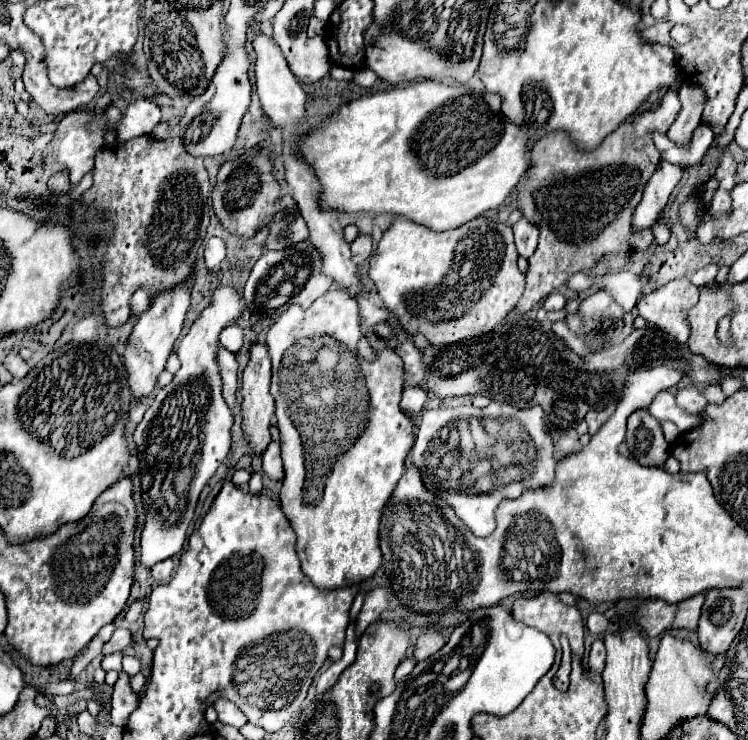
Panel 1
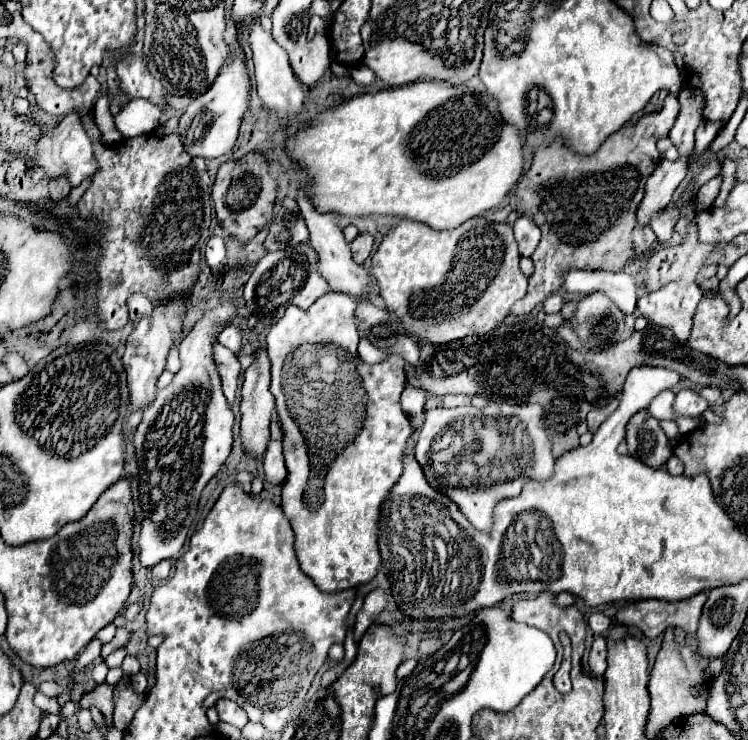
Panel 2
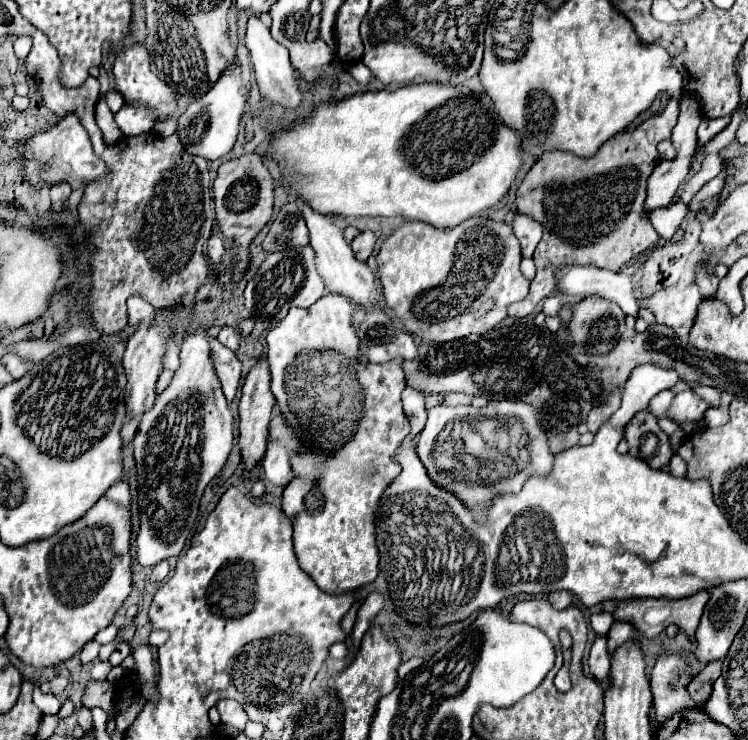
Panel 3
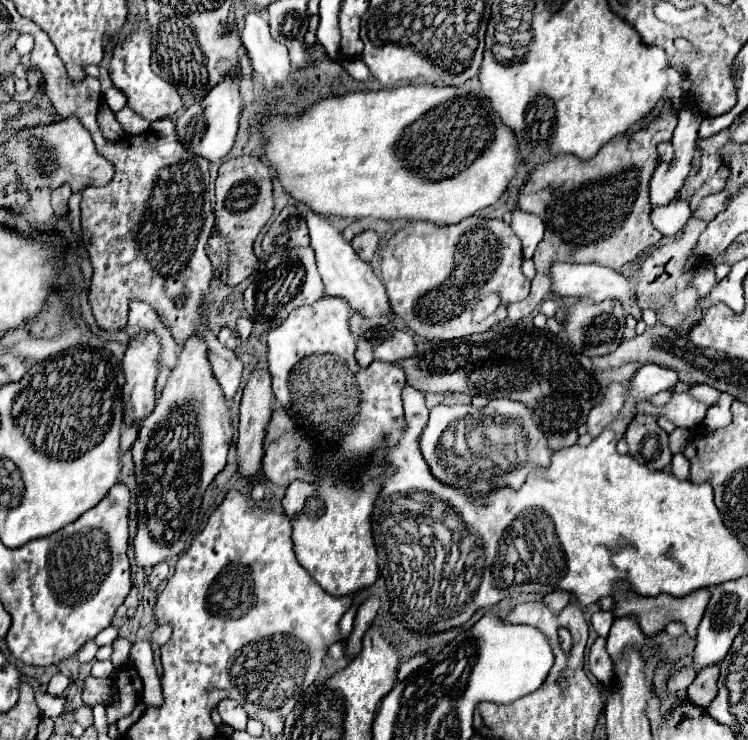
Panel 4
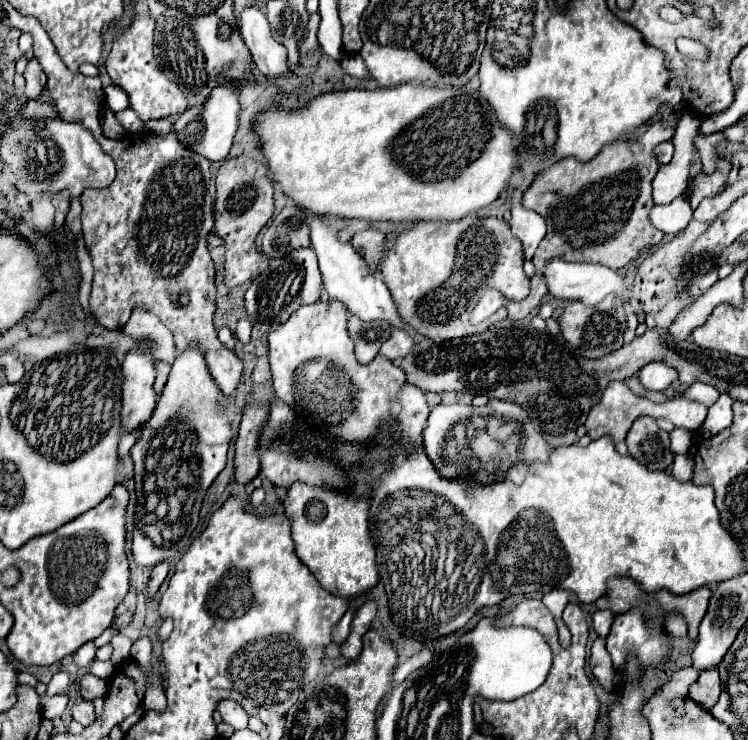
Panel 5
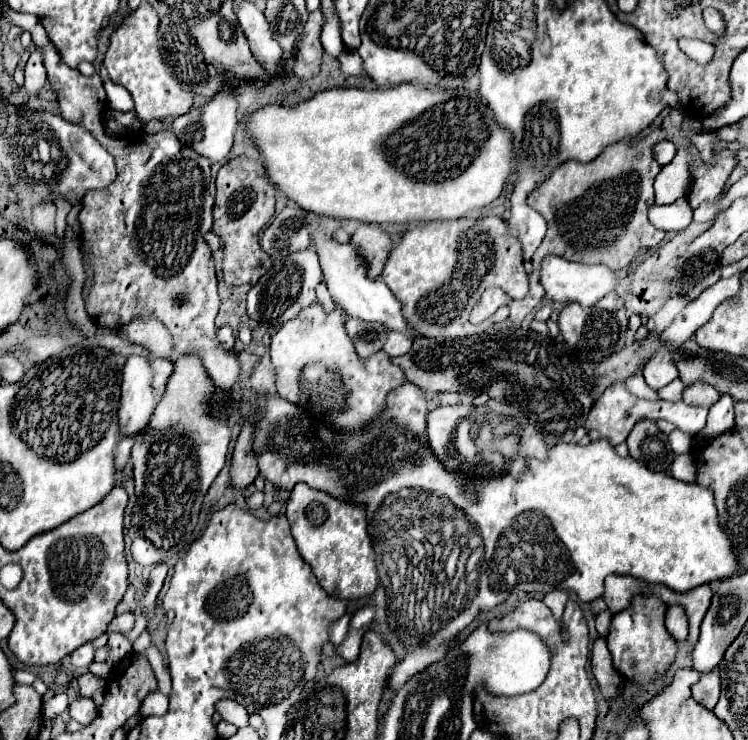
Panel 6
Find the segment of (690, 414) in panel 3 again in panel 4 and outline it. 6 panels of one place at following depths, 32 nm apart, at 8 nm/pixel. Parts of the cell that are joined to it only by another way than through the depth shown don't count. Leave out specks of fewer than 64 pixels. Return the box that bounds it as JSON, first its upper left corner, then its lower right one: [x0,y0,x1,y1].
[660,392,708,428]

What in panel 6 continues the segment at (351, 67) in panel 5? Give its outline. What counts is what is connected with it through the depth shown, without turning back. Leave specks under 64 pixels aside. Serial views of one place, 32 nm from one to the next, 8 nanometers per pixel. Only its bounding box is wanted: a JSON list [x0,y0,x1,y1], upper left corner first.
[338,50,364,76]

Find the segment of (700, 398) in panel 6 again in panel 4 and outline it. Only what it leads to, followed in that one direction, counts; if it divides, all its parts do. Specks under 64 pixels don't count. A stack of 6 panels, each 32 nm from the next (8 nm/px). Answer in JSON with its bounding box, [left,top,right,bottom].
[688,384,720,406]

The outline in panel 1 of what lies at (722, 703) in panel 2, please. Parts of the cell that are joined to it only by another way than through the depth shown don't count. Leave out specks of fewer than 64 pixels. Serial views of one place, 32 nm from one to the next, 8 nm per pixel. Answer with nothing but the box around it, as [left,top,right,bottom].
[710,698,732,724]

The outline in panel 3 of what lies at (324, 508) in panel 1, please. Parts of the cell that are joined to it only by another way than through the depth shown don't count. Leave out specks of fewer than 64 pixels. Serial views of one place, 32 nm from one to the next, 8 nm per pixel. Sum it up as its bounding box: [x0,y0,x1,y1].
[268,294,410,594]

